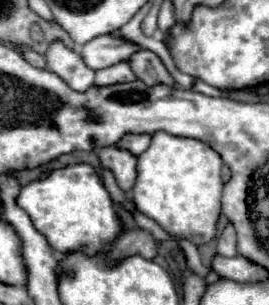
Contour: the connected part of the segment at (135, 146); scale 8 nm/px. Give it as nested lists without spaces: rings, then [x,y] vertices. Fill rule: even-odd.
[[[127,134],[119,140],[119,146],[133,152],[135,156],[139,156],[141,152],[145,152],[151,144],[151,136],[149,134]]]

